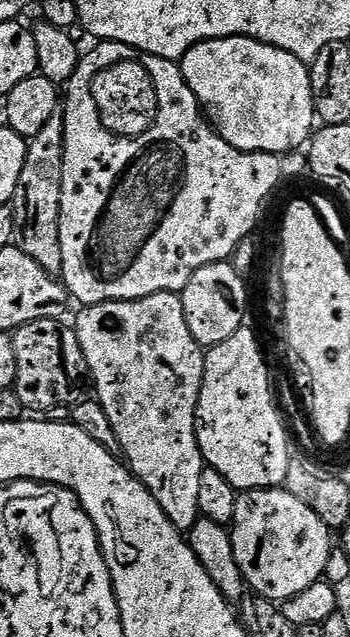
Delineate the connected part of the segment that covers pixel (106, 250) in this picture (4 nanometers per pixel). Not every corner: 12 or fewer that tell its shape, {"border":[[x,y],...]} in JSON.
{"border":[[159,56],[154,130],[64,88],[60,279],[79,305],[181,293],[283,179]]}

